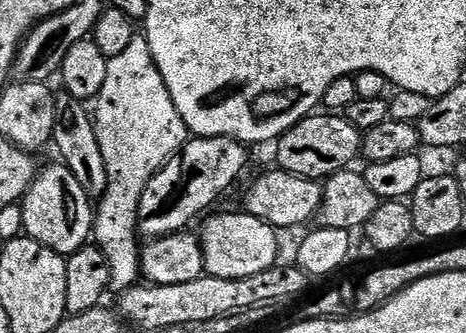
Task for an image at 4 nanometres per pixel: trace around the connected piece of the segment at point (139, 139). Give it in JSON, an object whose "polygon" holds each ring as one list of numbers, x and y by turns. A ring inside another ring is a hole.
{"polygon":[[136,37,117,57,108,59,105,85,93,101,97,145,105,157,107,188,95,207,92,236,110,263,110,292,123,294,140,280,138,234,141,193,145,185,187,144,189,132,153,61,146,38]]}

